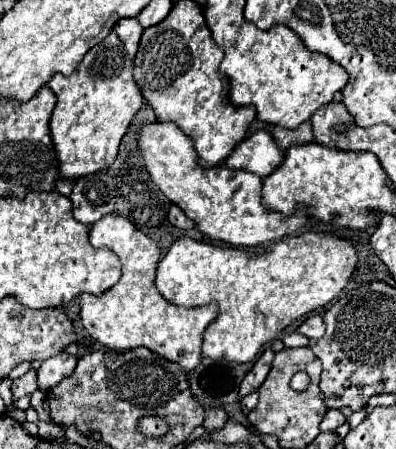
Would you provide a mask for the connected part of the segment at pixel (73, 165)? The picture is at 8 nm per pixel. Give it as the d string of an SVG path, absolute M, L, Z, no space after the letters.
M110 32L102 44L86 52L82 62L76 66L76 70L70 76L52 76L48 86L54 90L58 98L50 118L50 136L54 142L58 164L60 164L60 178L76 180L92 172L106 170L116 160L120 140L126 134L126 128L130 126L134 114L142 106L140 88L136 86L132 78L132 58L126 54L124 44L118 40L114 32Z

